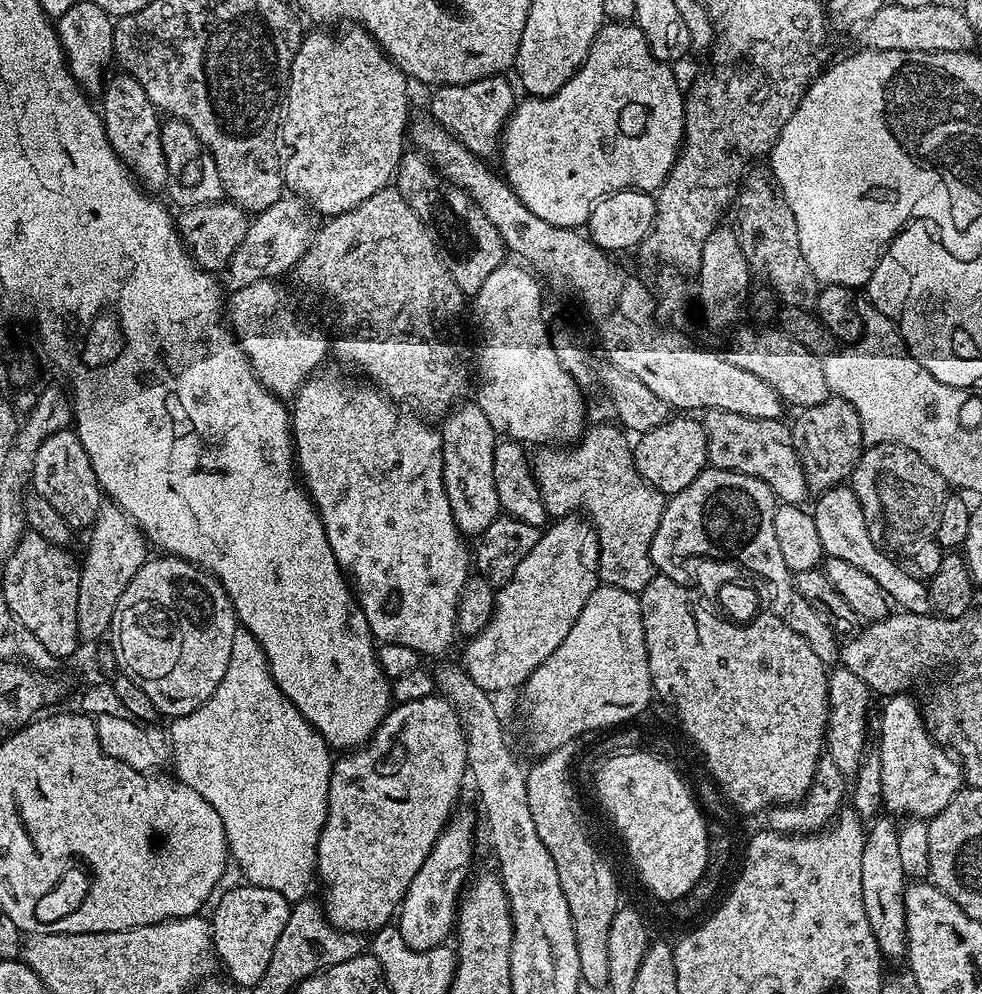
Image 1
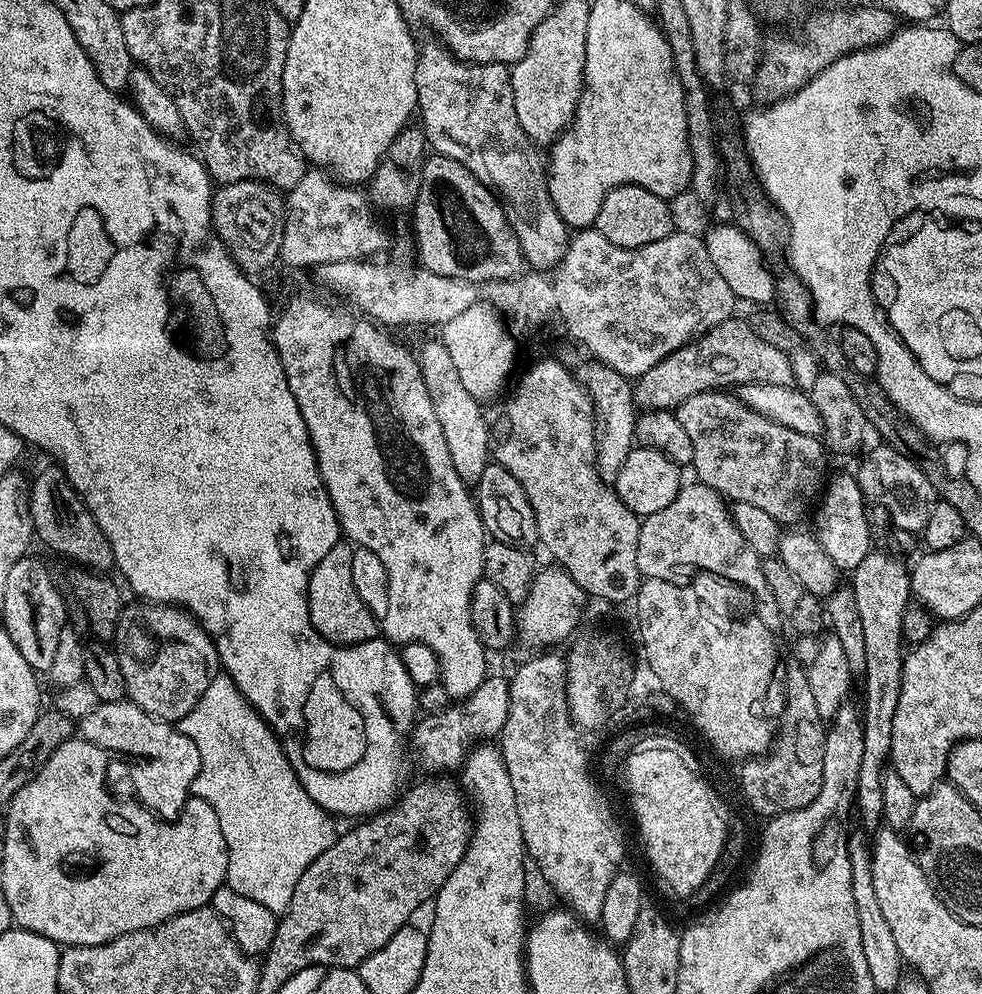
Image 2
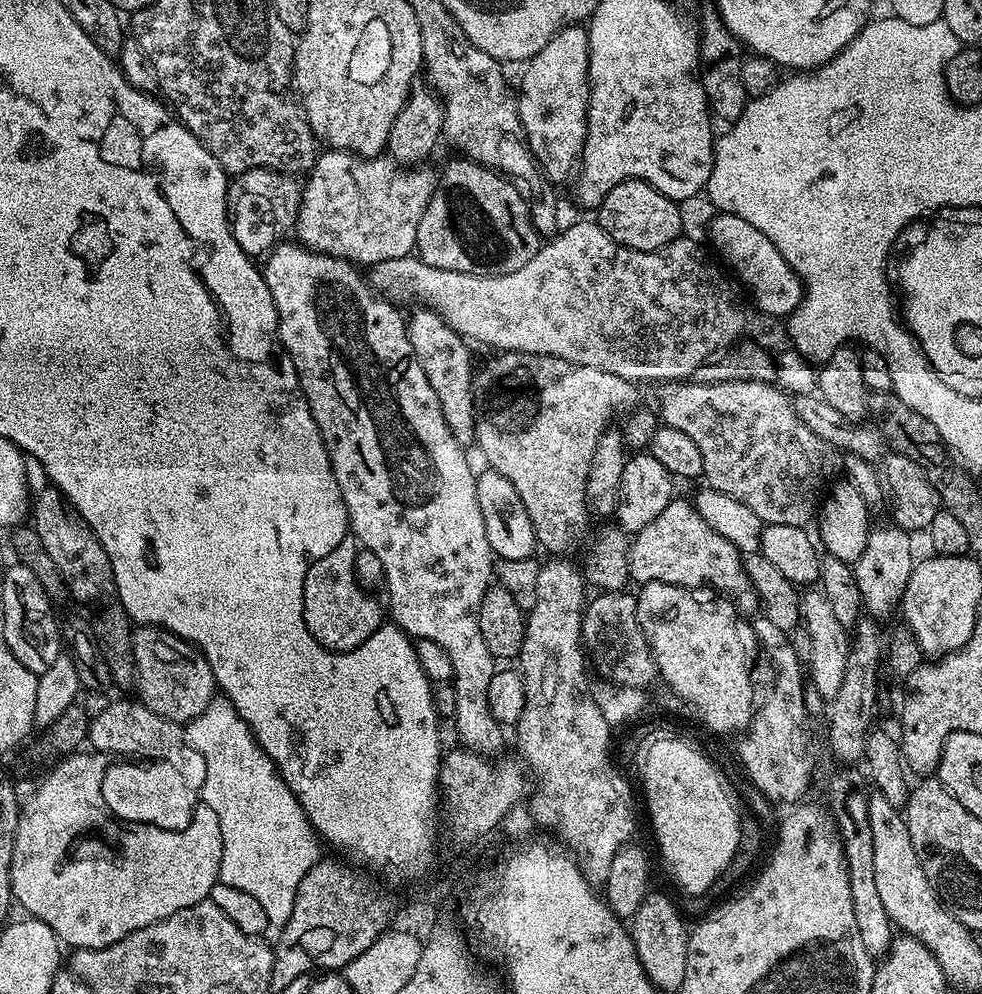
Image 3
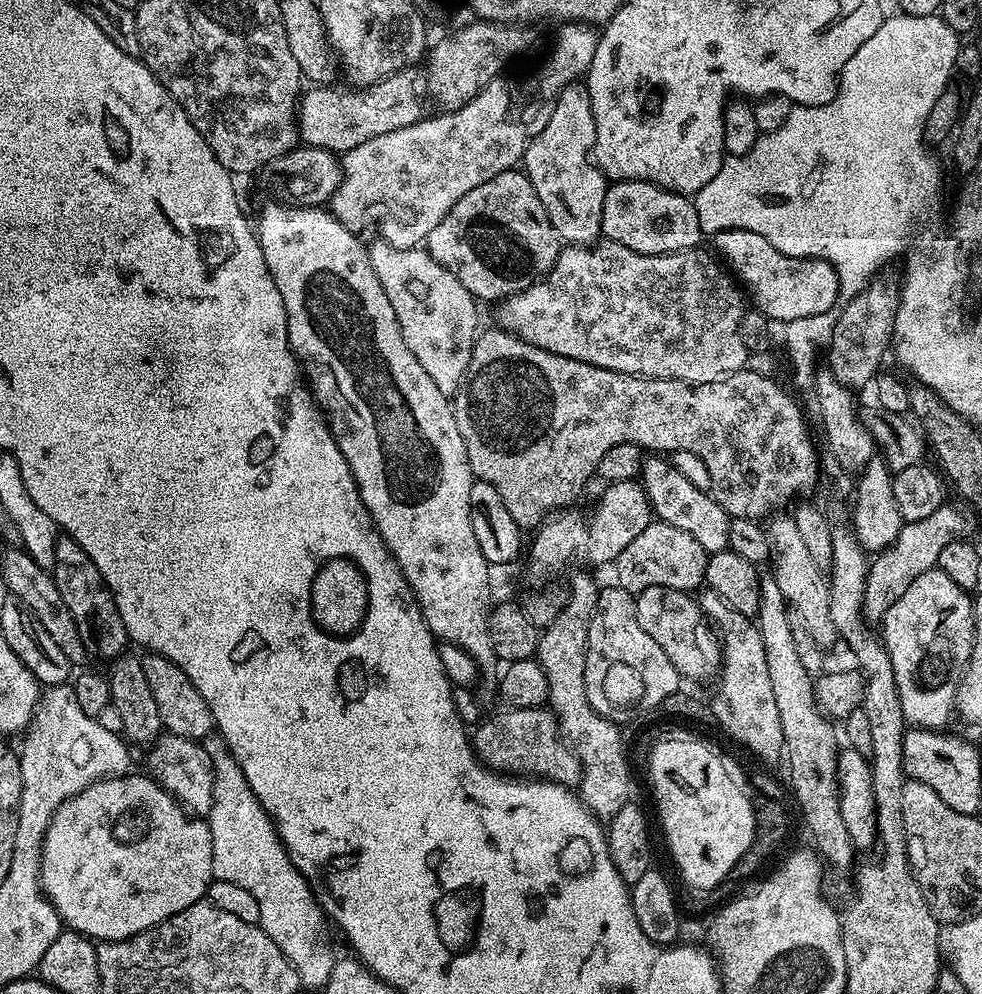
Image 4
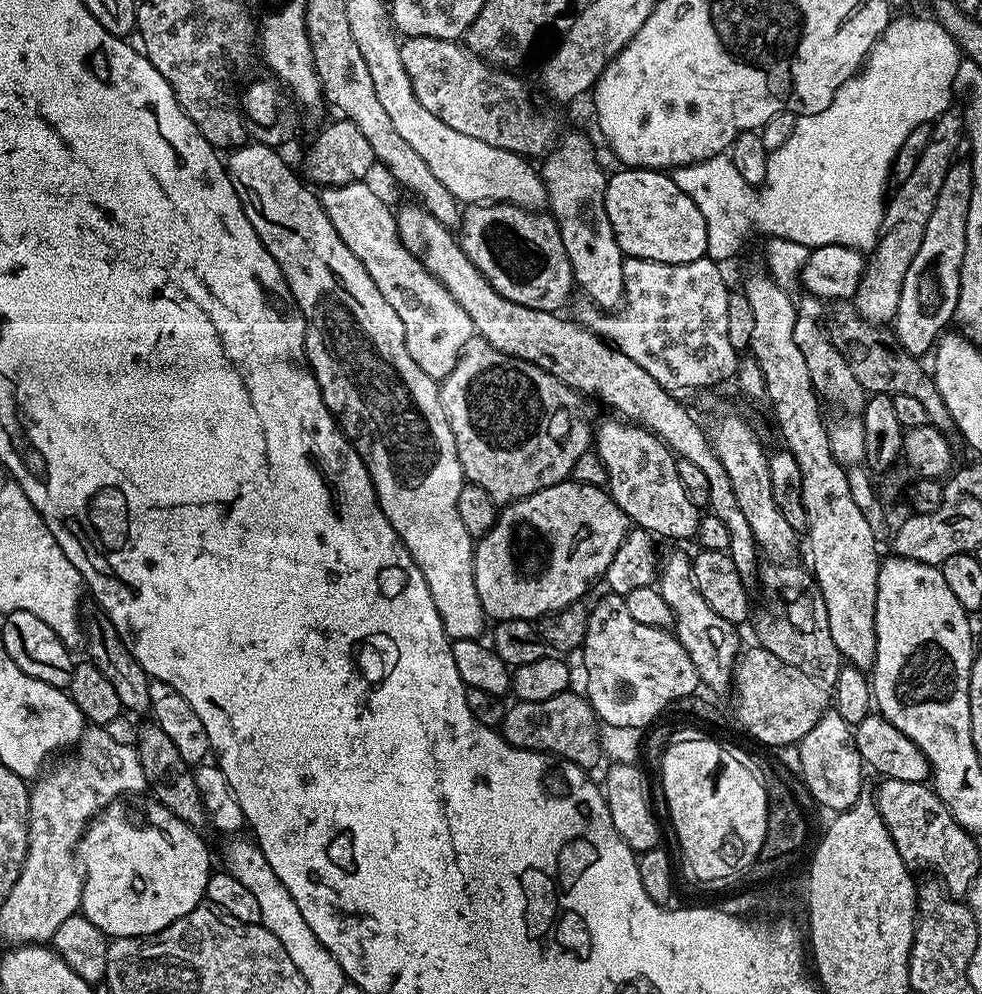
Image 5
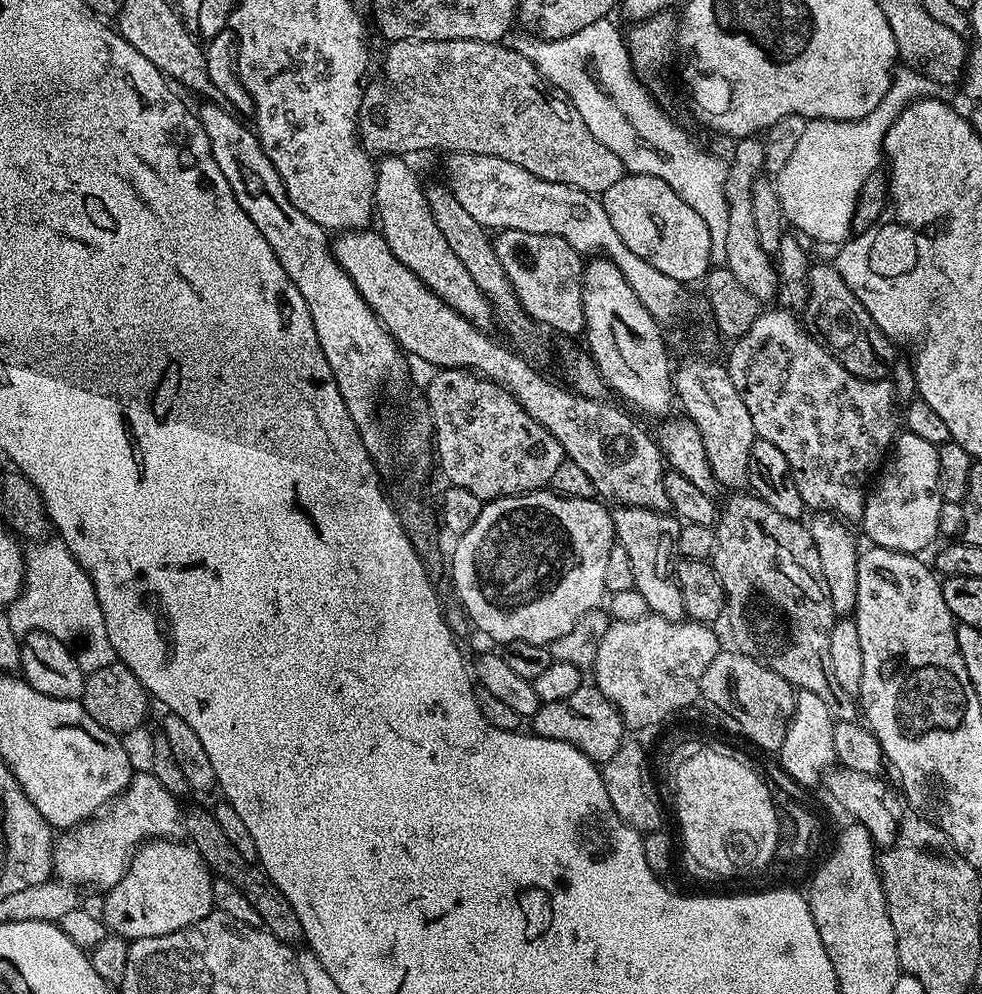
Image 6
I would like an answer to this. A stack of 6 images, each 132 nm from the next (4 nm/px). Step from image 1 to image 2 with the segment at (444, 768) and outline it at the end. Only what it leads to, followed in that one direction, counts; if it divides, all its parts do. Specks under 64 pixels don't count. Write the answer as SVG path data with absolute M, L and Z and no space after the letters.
M489 674L485 676L482 686L478 686L478 690L474 690L474 694L470 694L459 706L449 706L444 712L425 715L413 727L410 737L411 747L414 752L416 747L421 762L432 771L432 774L440 774L448 770L444 768L459 769L463 765L464 757L468 755L473 745L483 741L485 738L499 737L500 731L506 726L506 718L510 710L510 690L508 686L509 681L505 677L503 680L500 676Z

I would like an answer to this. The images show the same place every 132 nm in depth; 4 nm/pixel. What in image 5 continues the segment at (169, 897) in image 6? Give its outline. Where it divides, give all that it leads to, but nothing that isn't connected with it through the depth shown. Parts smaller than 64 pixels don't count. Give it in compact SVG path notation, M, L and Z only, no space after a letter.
M154 798L149 799L148 824L132 824L136 816L124 804L127 803L108 805L85 828L78 845L78 864L84 877L84 899L80 902L80 912L109 938L149 936L190 914L190 910L205 899L206 882L214 871L208 844L197 829L182 822L182 818L166 810L166 806Z

